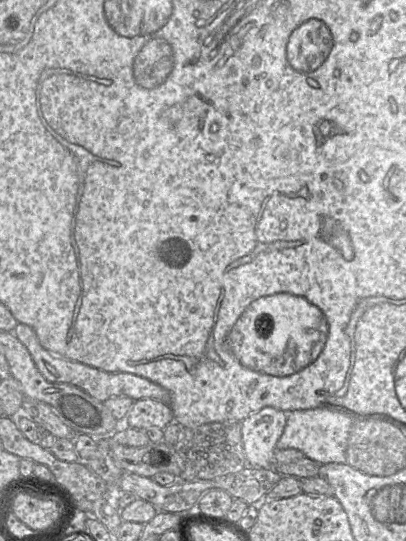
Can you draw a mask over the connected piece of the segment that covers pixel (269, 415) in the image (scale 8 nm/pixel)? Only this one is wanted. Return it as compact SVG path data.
M264 407L241 422L243 450L249 466L273 467L273 454L287 421L287 413Z

